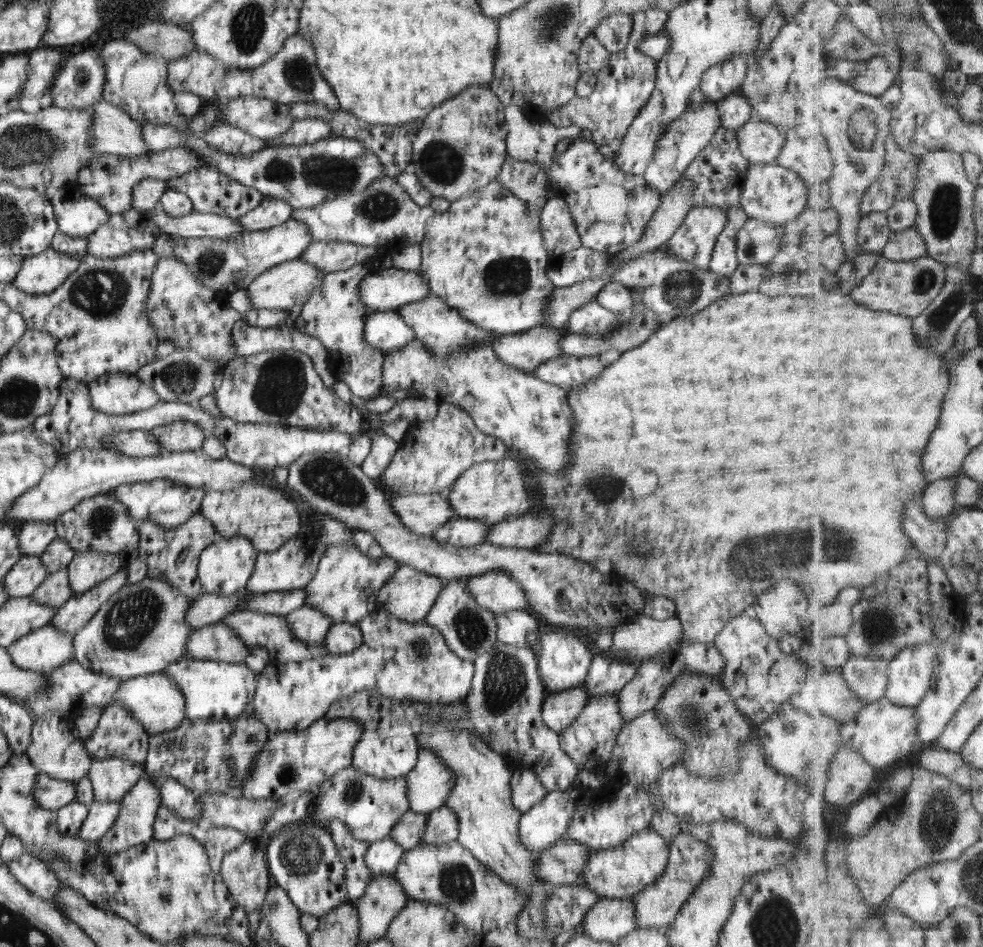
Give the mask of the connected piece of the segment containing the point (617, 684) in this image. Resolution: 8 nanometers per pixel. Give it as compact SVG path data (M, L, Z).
M601 652L593 656L584 686L592 697L617 694L632 680L636 671L633 664L609 658Z

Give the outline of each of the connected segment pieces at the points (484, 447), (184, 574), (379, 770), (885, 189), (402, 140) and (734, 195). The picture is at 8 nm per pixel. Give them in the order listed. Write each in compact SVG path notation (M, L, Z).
M439 403L437 416L432 420L415 421L410 424L406 438L394 454L386 472L382 474L382 482L386 488L390 489L390 494L394 494L394 496L444 493L453 486L457 478L460 478L474 464L501 460L506 453L504 443L500 439L480 431L474 424L472 417L462 407Z
M200 512L192 515L184 524L166 529L162 525L144 521L139 527L139 558L146 562L146 577L166 579L193 600L204 594L203 586L197 576L197 567L201 552L218 538L214 525Z
M376 689L358 691L334 702L326 712L330 720L349 718L363 726L362 736L353 750L352 766L376 778L406 777L416 766L420 745L416 741L416 727L402 702L387 697Z
M894 134L889 136L886 143L890 166L867 190L861 204L865 213L889 211L899 200L915 198L923 155L904 150Z
M416 120L402 125L369 125L370 133L361 143L368 147L380 159L384 165L385 176L396 178L402 171L411 169L413 153L413 140L417 133Z
M722 126L714 133L712 140L706 145L705 150L700 153L686 167L680 179L693 182L693 206L715 206L725 209L739 202L741 189L746 171L750 163L740 152L736 132L723 128Z

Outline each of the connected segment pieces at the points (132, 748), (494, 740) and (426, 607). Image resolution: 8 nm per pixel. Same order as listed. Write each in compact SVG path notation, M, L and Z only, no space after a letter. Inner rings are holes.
M109 705L102 709L94 732L90 738L84 739L84 744L92 760L99 761L116 757L144 763L148 754L149 739L150 736L148 736L145 728L128 710L122 710L122 705Z
M499 641L484 654L479 654L474 660L474 676L470 692L465 701L465 714L475 726L474 732L499 755L506 758L513 772L518 769L532 771L538 780L547 788L547 792L564 790L572 786L578 773L577 765L563 751L560 734L550 730L542 718L542 704L546 689L539 677L539 666L536 647L532 644L518 648Z
M402 565L378 591L374 605L382 606L388 613L406 622L424 621L444 583L434 576Z

